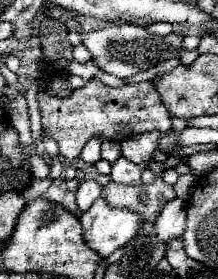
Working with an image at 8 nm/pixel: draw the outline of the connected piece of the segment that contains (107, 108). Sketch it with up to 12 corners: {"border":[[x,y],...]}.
{"border":[[93,78],[65,98],[39,92],[43,132],[69,160],[95,134],[151,130],[177,148],[151,82]]}

